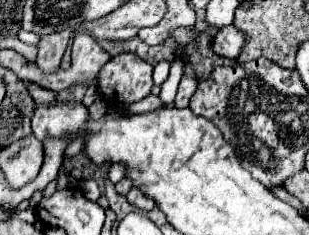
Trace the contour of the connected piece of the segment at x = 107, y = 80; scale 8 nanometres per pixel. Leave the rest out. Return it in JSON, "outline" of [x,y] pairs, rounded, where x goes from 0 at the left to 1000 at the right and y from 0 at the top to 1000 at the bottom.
{"outline":[[[434,226],[369,238],[317,311],[317,379],[337,413],[434,438],[485,404],[498,285]]]}

